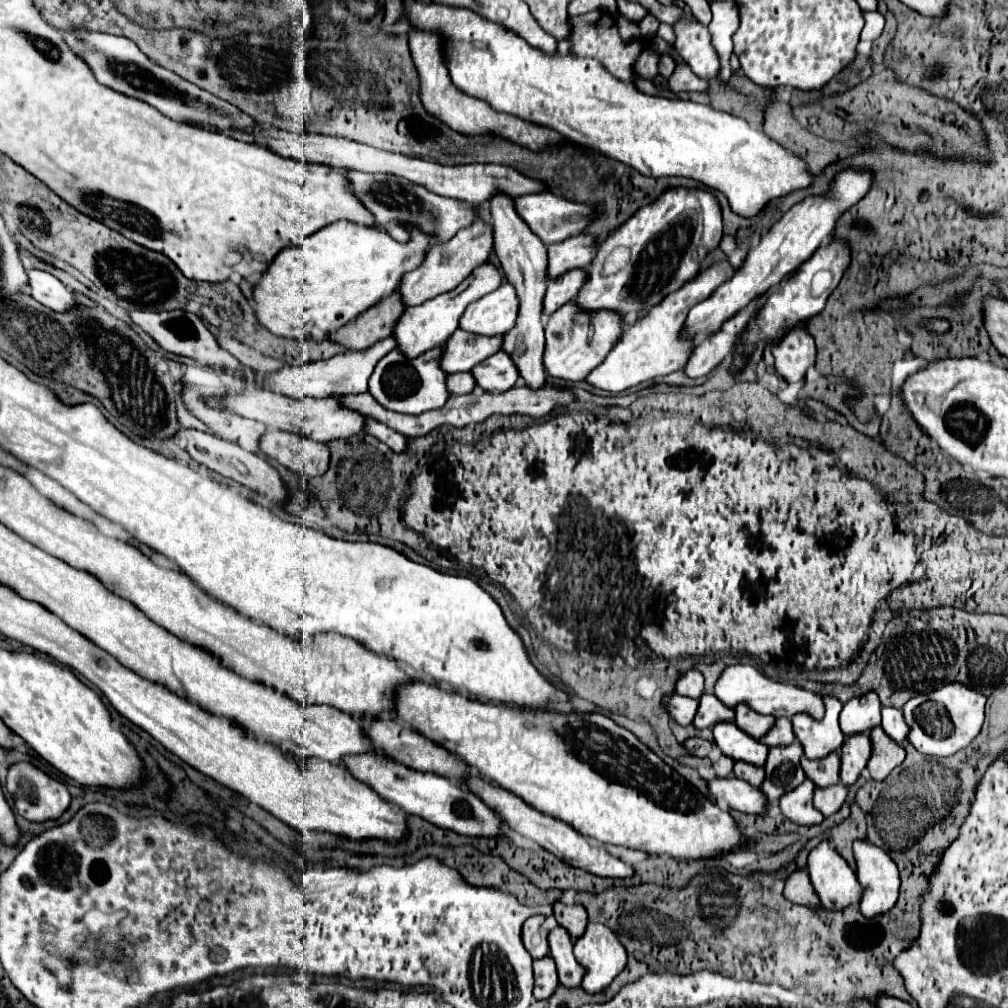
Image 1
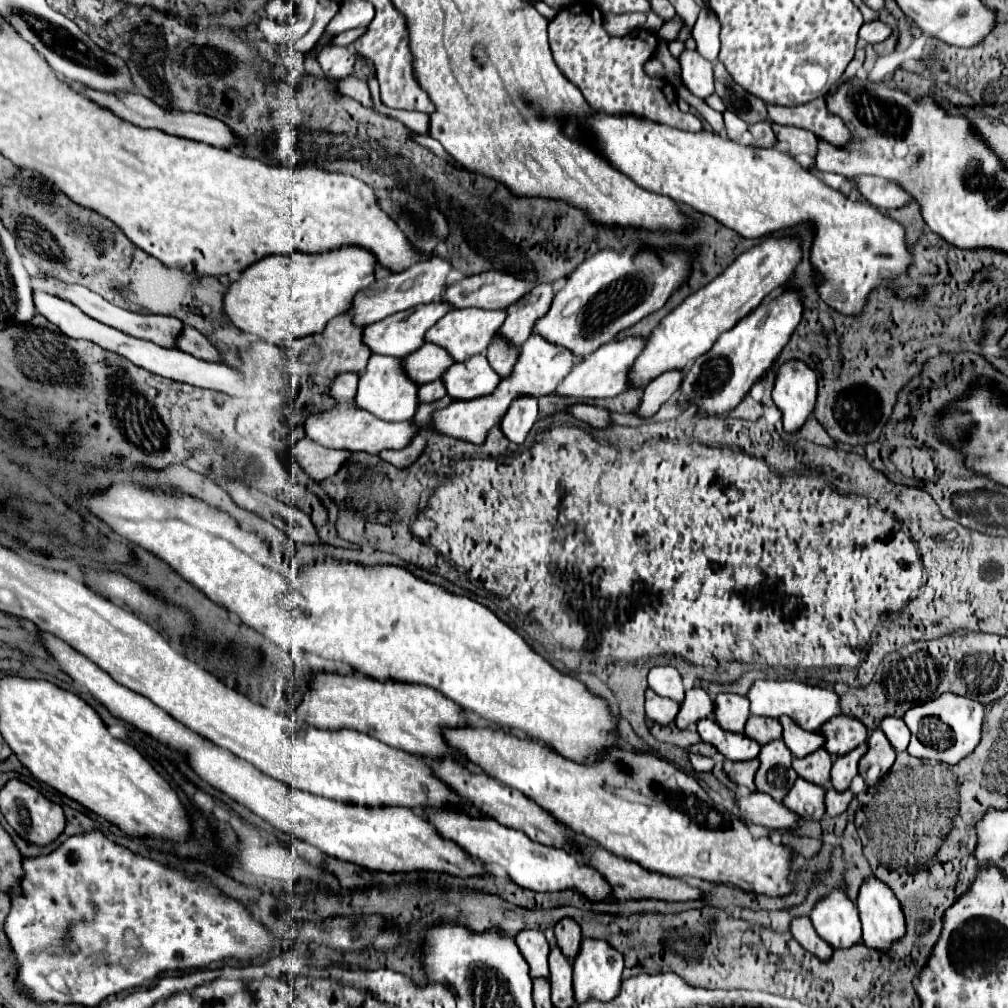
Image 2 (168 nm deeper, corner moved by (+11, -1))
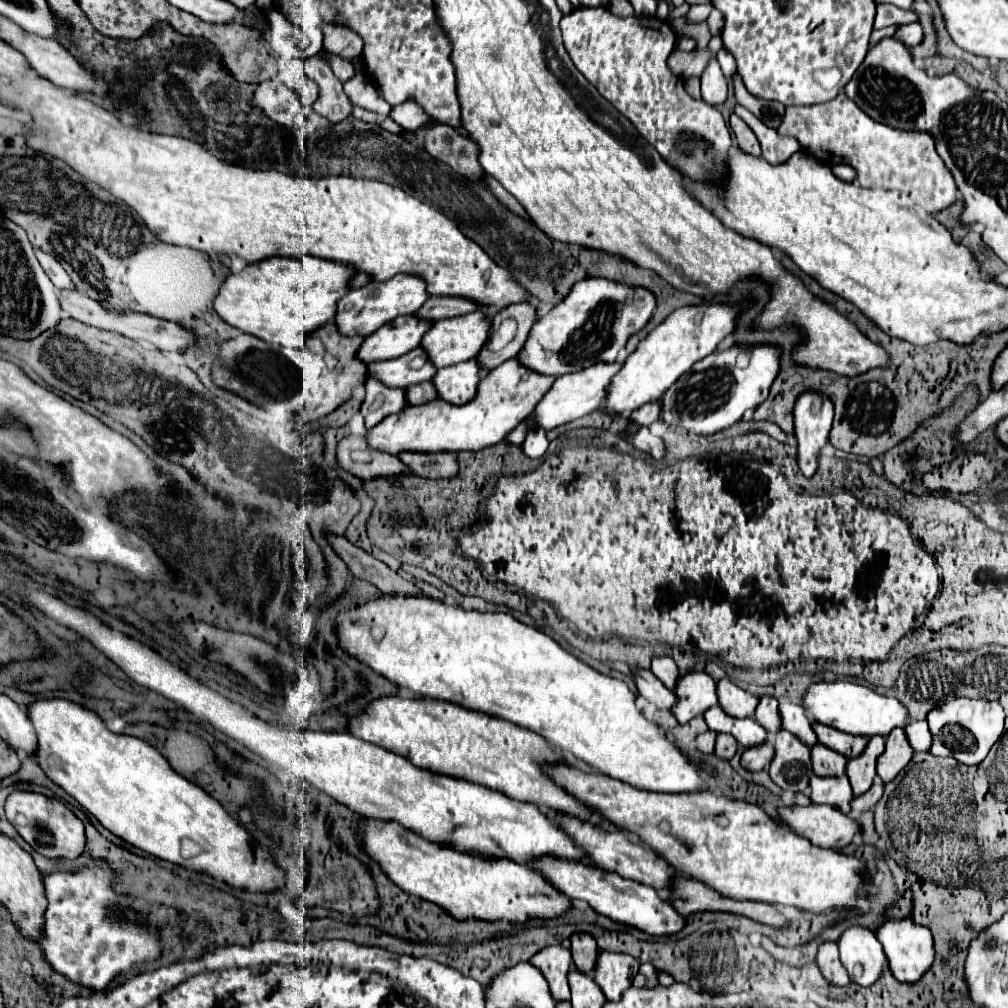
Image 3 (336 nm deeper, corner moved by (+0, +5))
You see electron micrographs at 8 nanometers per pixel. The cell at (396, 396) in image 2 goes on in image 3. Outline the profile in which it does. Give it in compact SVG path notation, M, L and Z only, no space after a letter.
M373 374L367 378L367 396L361 404L361 414L365 418L365 428L375 426L389 414L399 414L407 408L407 394L403 388L385 386Z

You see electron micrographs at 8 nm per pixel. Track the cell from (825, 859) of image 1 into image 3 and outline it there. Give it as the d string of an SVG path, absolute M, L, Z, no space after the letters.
M849 926L837 940L841 962L853 982L869 986L885 968L885 954L881 942L865 926Z

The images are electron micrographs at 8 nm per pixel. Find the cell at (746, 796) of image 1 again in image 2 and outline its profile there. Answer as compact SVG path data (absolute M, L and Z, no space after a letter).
M754 792L748 798L738 798L740 816L750 824L760 824L772 830L792 830L802 820L784 804L772 800L768 794Z

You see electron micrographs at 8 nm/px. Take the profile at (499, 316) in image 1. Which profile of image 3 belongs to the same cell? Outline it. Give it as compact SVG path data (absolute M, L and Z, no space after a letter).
M477 310L471 314L463 314L463 316L455 316L455 318L443 318L443 320L435 322L431 326L431 330L427 332L427 336L423 338L421 346L427 350L431 362L437 368L443 368L449 364L465 362L467 358L475 358L479 354L479 350L485 346L485 342L489 340L489 332L491 332L489 318Z

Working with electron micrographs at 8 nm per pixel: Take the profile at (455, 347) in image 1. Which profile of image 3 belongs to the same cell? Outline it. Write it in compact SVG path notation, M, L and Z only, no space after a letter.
M415 348L405 356L369 364L369 374L375 374L379 380L383 380L387 386L395 388L409 388L413 384L431 380L437 372L435 364L431 364L429 356L423 348Z

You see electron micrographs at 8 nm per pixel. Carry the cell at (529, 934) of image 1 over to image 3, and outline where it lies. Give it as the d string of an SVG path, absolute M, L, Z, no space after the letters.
M551 944L541 948L531 962L539 966L543 976L549 982L551 996L555 1000L569 1000L569 986L567 986L567 972L571 968L571 952L561 944Z

